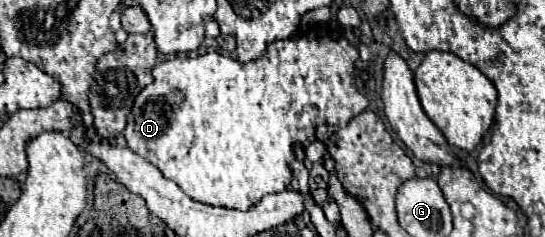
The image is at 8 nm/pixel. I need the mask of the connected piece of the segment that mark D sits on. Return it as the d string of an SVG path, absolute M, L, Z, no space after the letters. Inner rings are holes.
M312 30L312 35L304 35L300 39L284 39L284 41L274 41L268 45L268 49L264 51L264 55L256 61L248 61L248 63L240 63L236 59L224 57L216 51L198 55L198 57L186 57L186 59L170 59L164 63L158 63L152 69L154 81L150 85L146 85L138 97L134 99L132 111L128 115L128 123L124 129L124 137L128 141L128 147L138 153L140 157L144 157L146 161L150 161L154 167L158 167L162 171L162 175L166 179L172 179L188 197L192 197L194 201L206 203L206 205L218 205L218 207L228 207L228 209L238 209L238 211L246 211L252 203L260 201L264 195L268 193L278 193L282 189L286 189L290 185L290 161L294 159L292 153L292 145L294 143L302 143L304 147L308 143L314 141L314 131L320 123L330 123L330 125L338 125L344 127L352 117L356 117L358 113L362 113L364 109L368 109L370 101L360 95L356 91L354 85L354 67L358 61L358 49L348 43L348 39L344 39L338 33L330 33L329 30L325 32L316 32Z

